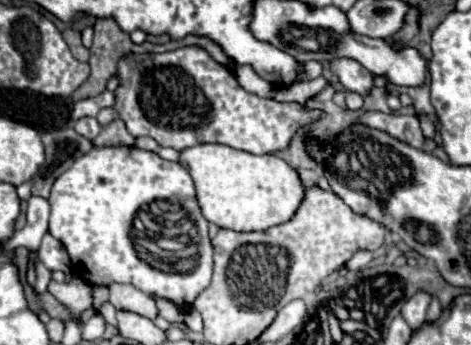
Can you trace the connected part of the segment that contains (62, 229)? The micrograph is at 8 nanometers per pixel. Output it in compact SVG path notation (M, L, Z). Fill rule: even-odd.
M94 146L94 150L90 150L82 158L78 158L78 162L74 162L74 166L70 166L70 170L66 170L66 174L62 174L54 182L48 202L50 202L50 210L52 210L50 212L50 234L54 234L54 238L58 238L66 246L70 260L72 260L72 272L76 272L86 282L90 282L94 286L110 286L114 282L132 284L154 298L166 298L178 306L190 306L192 300L210 284L212 266L214 266L214 262L212 262L214 252L212 252L212 244L208 238L208 220L200 212L192 178L182 164L168 162L168 160L160 158L156 152L140 150L136 146L112 146L112 148Z

